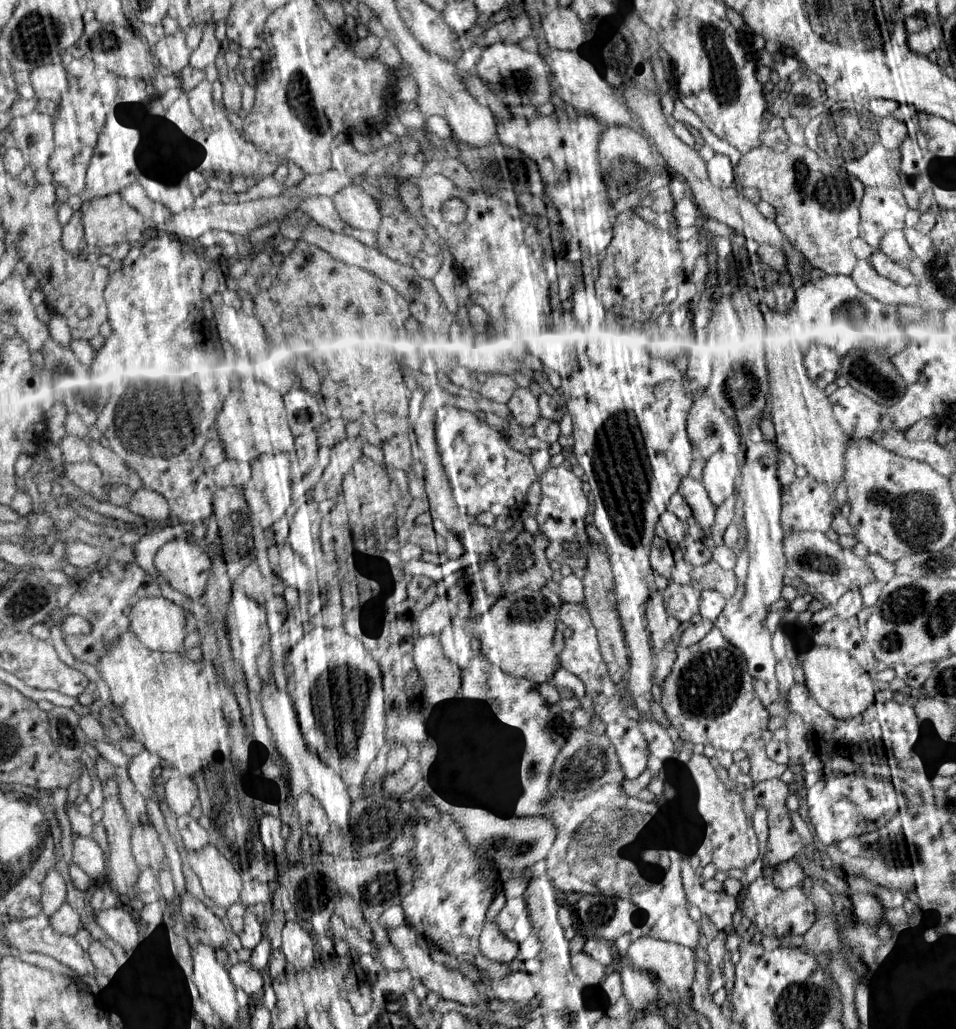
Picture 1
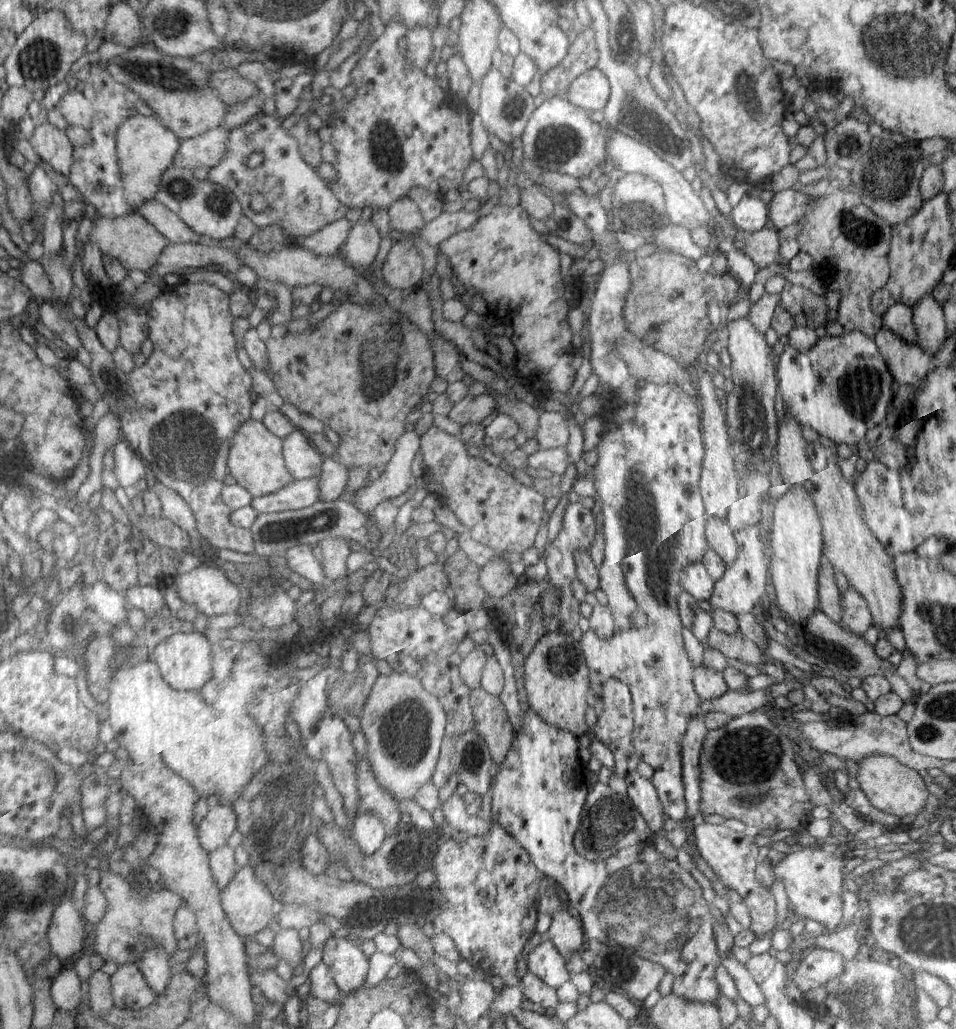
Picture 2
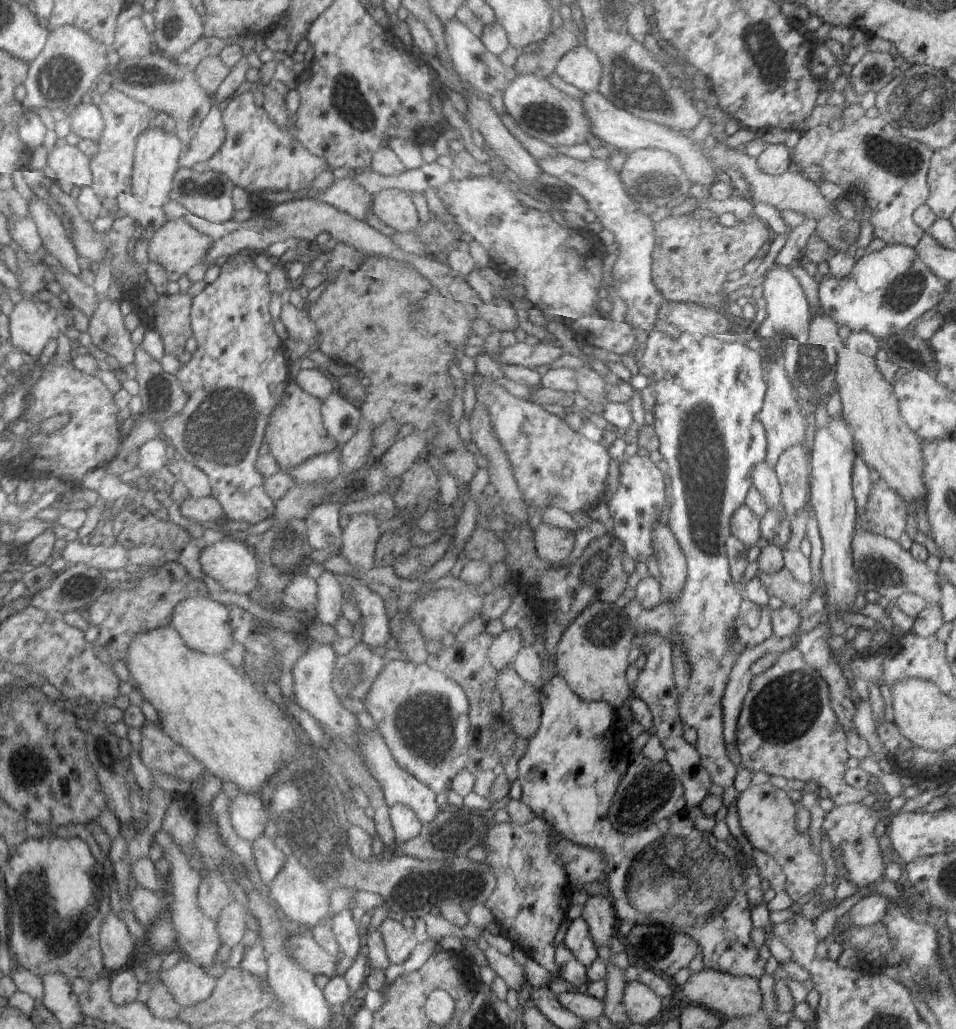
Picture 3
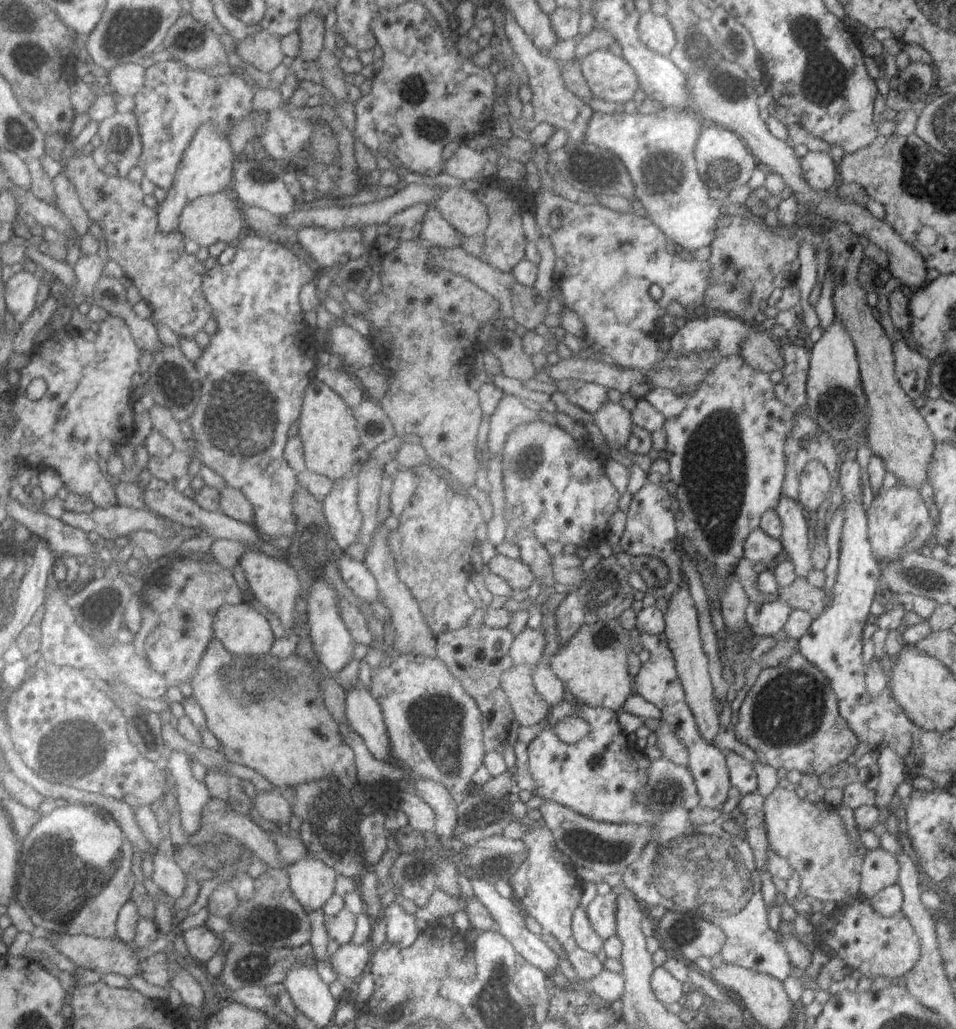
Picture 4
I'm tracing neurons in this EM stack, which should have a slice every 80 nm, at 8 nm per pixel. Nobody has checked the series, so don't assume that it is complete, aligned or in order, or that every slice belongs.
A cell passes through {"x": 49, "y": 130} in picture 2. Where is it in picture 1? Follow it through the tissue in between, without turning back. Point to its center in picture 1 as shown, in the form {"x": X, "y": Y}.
{"x": 34, "y": 134}

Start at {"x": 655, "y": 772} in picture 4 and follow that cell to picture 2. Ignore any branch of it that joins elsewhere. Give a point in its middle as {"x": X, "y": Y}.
{"x": 611, "y": 821}

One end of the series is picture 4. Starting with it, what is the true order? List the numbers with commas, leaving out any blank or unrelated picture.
4, 1, 3, 2

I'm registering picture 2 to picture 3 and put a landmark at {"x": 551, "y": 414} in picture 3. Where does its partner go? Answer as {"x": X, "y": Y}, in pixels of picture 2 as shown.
{"x": 492, "y": 463}

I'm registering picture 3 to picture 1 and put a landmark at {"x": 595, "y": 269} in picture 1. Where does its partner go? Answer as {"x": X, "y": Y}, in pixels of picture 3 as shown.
{"x": 645, "y": 264}

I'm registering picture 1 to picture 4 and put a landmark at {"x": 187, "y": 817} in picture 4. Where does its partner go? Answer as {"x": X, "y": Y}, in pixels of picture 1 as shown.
{"x": 107, "y": 805}

